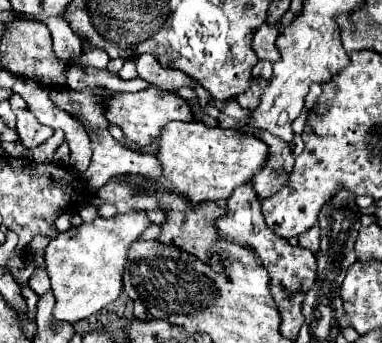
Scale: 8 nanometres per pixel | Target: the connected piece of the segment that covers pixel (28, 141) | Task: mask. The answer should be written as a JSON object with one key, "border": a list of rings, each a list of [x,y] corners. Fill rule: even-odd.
{"border":[[[19,112],[17,114],[17,134],[19,134],[19,142],[25,148],[35,148],[53,136],[53,128],[39,124],[31,112]]]}

